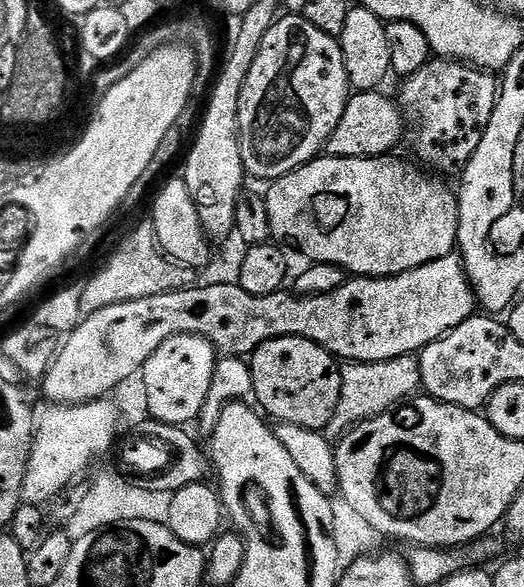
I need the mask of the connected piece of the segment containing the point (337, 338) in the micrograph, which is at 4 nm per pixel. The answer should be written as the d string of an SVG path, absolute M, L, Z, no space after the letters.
M455 254L437 258L425 266L417 266L396 276L351 278L337 290L316 296L301 296L291 290L254 296L235 282L207 284L204 288L202 286L182 288L180 292L166 292L149 298L137 298L133 302L105 306L105 310L97 310L97 314L82 317L78 326L59 345L55 359L51 361L46 374L43 375L41 387L44 394L51 399L50 403L55 406L90 404L92 400L110 397L112 395L110 392L118 384L123 384L130 378L131 372L127 368L142 369L145 361L153 354L153 350L157 350L161 342L177 334L197 334L208 340L216 353L224 356L247 358L265 342L296 336L321 346L343 362L357 364L385 362L422 352L425 346L441 339L446 332L452 332L457 326L461 326L461 322L476 315L476 312L475 292L467 281L467 271L463 269L463 261Z

